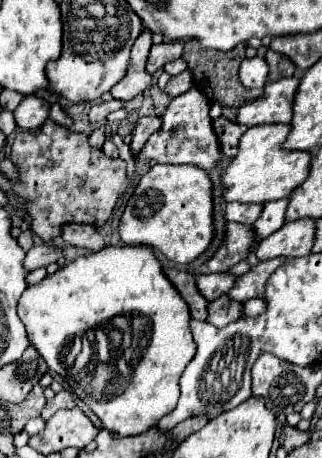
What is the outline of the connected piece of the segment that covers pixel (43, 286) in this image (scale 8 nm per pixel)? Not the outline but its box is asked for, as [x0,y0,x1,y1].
[18,245,194,437]

